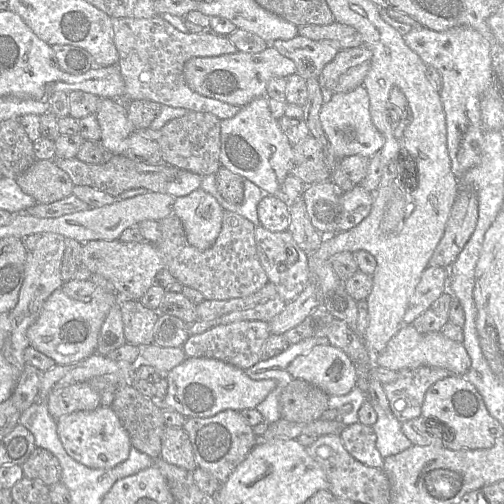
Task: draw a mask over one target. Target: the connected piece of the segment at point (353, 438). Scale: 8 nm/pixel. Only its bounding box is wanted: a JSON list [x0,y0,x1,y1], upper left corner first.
[340,422,383,469]

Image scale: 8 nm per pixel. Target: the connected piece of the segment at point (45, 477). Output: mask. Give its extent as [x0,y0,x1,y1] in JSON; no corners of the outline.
[21,447,61,486]

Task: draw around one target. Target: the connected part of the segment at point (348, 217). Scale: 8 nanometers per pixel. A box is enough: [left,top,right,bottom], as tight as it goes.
[337,184,374,232]

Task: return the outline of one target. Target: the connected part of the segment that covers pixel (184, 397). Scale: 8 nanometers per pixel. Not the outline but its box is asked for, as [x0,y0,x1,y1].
[160,357,276,418]

